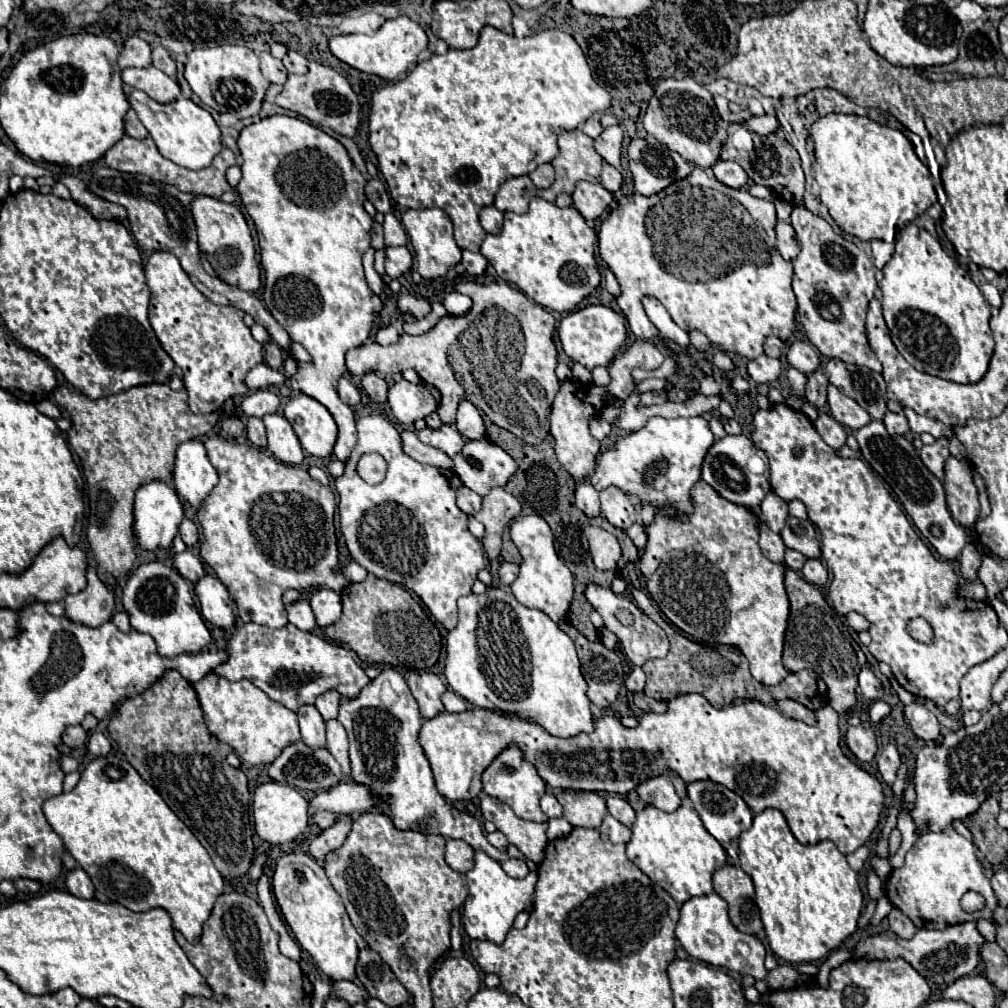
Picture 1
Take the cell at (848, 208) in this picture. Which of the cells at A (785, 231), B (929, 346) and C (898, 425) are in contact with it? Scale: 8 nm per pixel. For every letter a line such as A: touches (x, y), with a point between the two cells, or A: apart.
A: apart
B: touches (901, 230)
C: apart

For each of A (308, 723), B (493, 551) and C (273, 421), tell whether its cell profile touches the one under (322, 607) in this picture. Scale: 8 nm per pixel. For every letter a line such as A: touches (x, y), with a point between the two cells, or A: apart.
A: apart
B: apart
C: apart

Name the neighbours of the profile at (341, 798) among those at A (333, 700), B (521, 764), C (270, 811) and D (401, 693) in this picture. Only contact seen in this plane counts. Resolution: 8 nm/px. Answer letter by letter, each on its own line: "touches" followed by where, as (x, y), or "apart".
A: apart
B: apart
C: touches (308, 809)
D: touches (365, 788)

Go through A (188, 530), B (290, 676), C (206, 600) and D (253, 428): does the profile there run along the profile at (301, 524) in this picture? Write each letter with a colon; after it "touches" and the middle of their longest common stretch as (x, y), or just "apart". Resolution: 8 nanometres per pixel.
A: touches (199, 535)
B: touches (263, 625)
C: touches (228, 591)
D: touches (254, 444)

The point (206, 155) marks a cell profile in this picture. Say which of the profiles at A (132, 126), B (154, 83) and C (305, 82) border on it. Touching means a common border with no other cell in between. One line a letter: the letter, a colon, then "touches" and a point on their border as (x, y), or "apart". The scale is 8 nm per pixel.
A: touches (140, 121)
B: touches (154, 99)
C: apart

